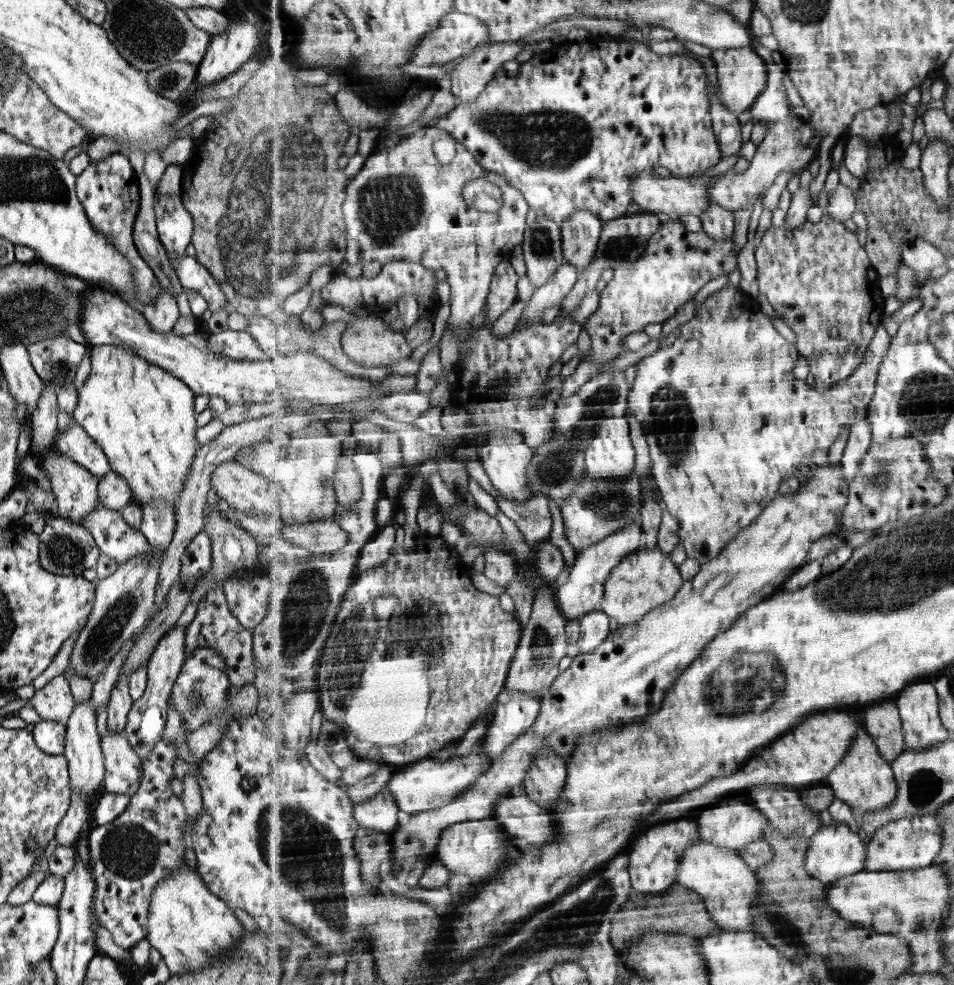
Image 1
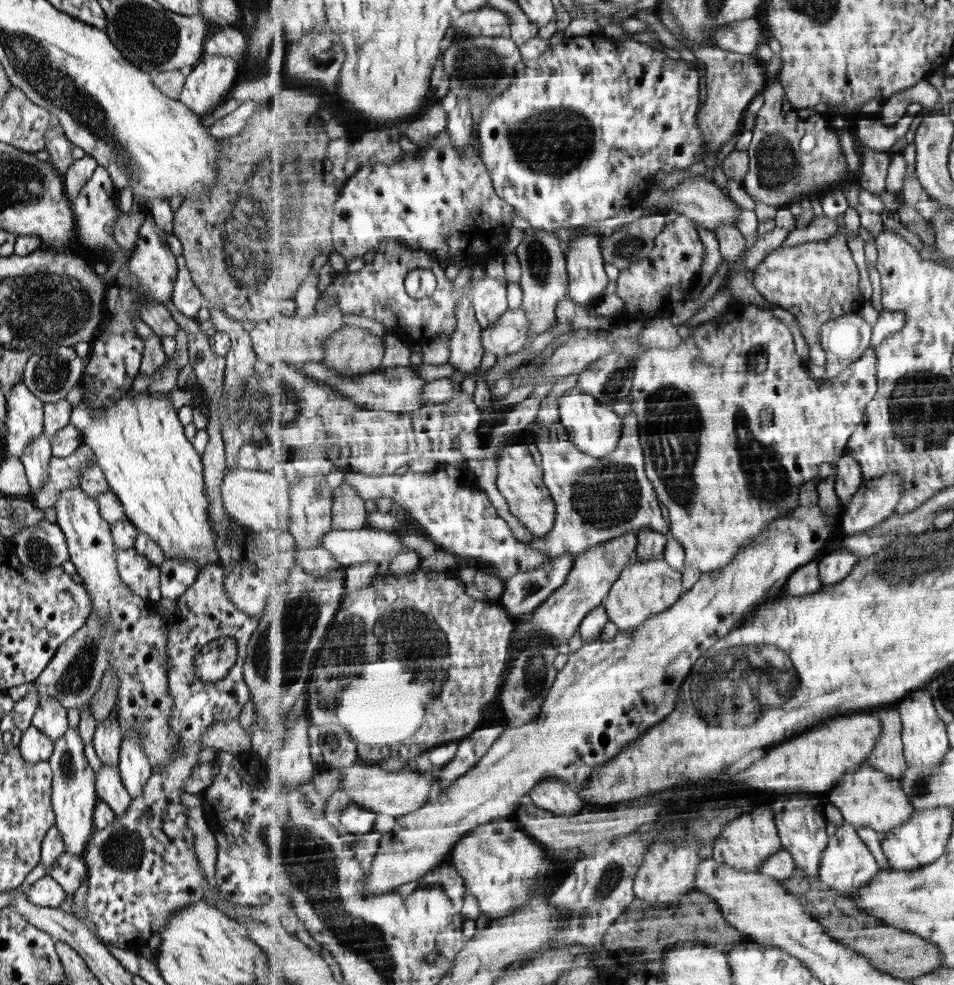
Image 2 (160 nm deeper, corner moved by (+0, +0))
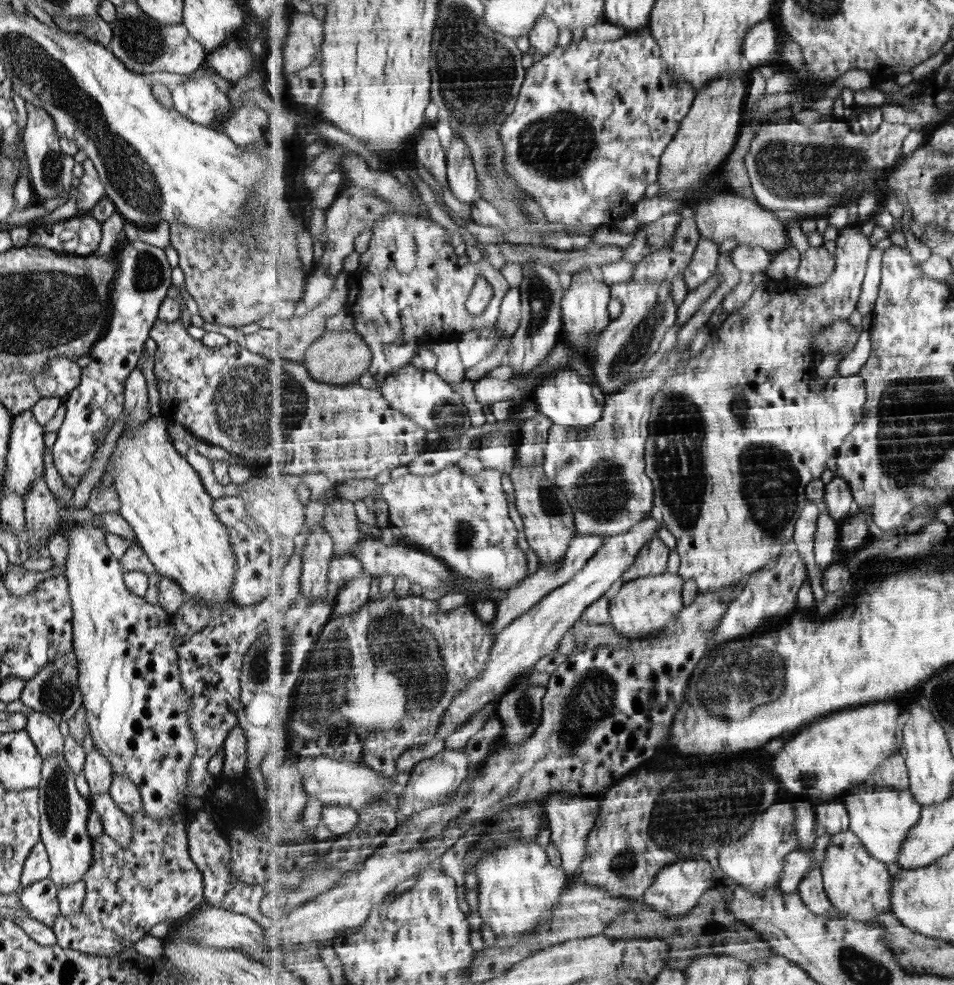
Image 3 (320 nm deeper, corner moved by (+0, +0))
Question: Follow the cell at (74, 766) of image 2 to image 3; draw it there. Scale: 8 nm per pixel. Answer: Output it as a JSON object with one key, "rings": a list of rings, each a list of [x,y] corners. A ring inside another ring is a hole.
{"rings":[[[62,752],[59,754],[52,754],[51,757],[47,757],[42,762],[40,770],[40,781],[36,787],[38,792],[37,810],[39,815],[39,840],[45,847],[47,853],[47,860],[49,861],[49,874],[48,880],[51,884],[55,885],[55,888],[59,889],[62,886],[73,884],[77,882],[90,865],[90,854],[92,847],[92,839],[87,836],[85,825],[87,822],[87,815],[91,811],[89,800],[83,799],[77,793],[75,785],[73,785],[73,779],[75,773],[71,773],[67,769],[67,763],[65,763],[65,757]]]}

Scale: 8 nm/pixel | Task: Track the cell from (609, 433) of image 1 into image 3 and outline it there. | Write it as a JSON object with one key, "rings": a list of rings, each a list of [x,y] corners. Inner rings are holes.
{"rings":[[[571,368],[547,373],[542,385],[532,391],[531,399],[537,405],[538,411],[564,428],[587,428],[599,422],[604,411],[604,405],[599,404],[599,400],[593,396],[591,385],[583,382],[581,374]]]}

